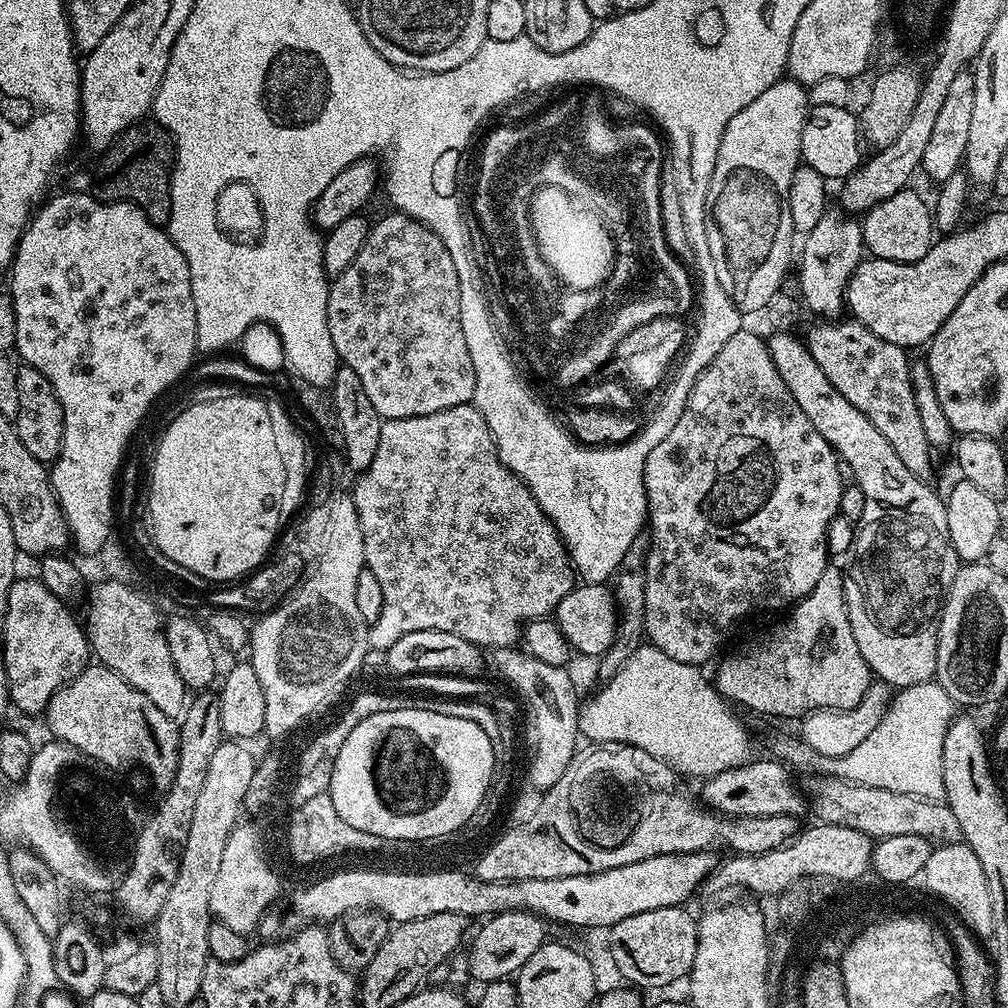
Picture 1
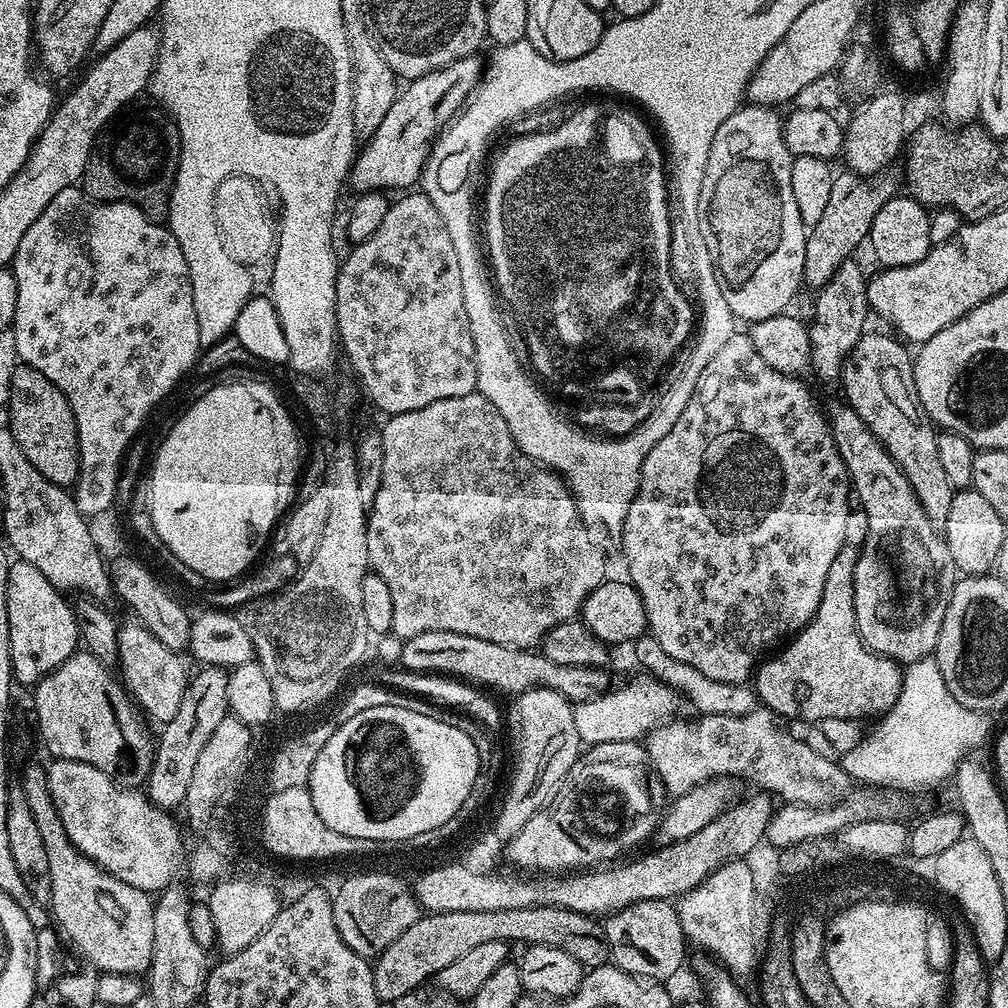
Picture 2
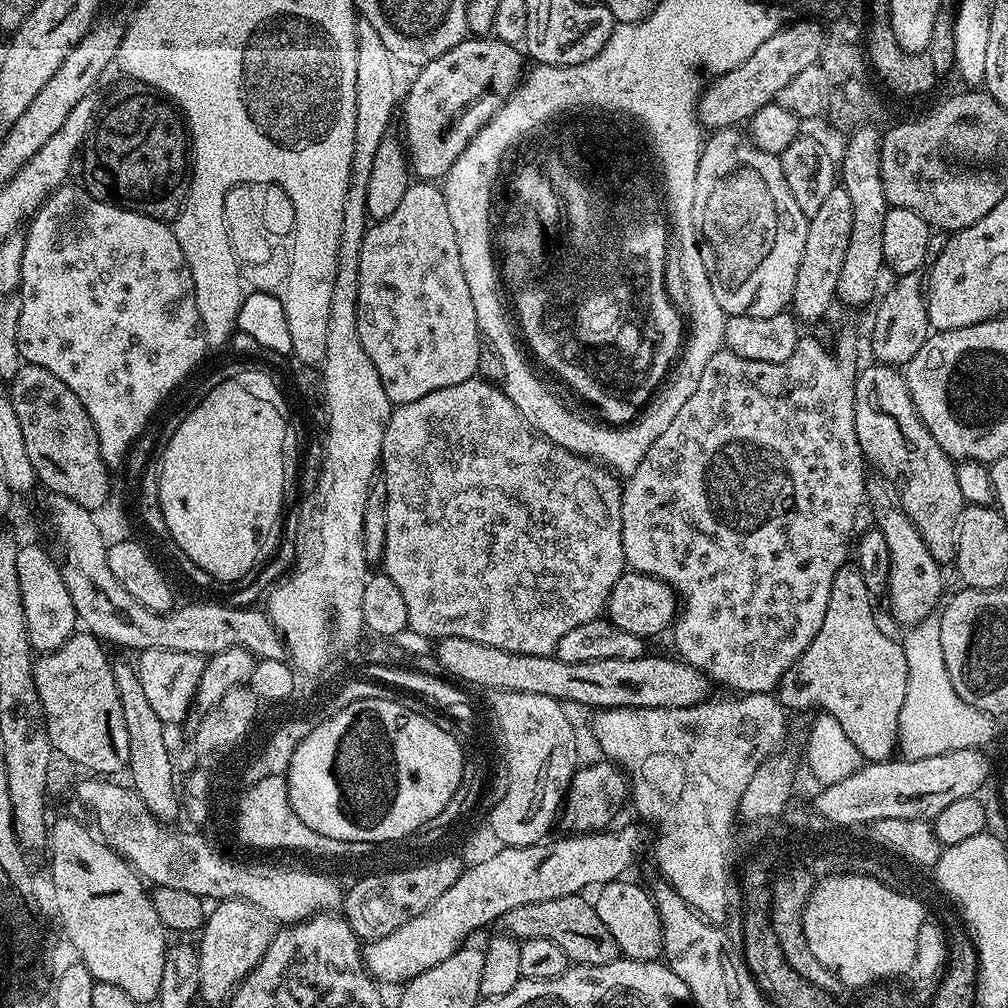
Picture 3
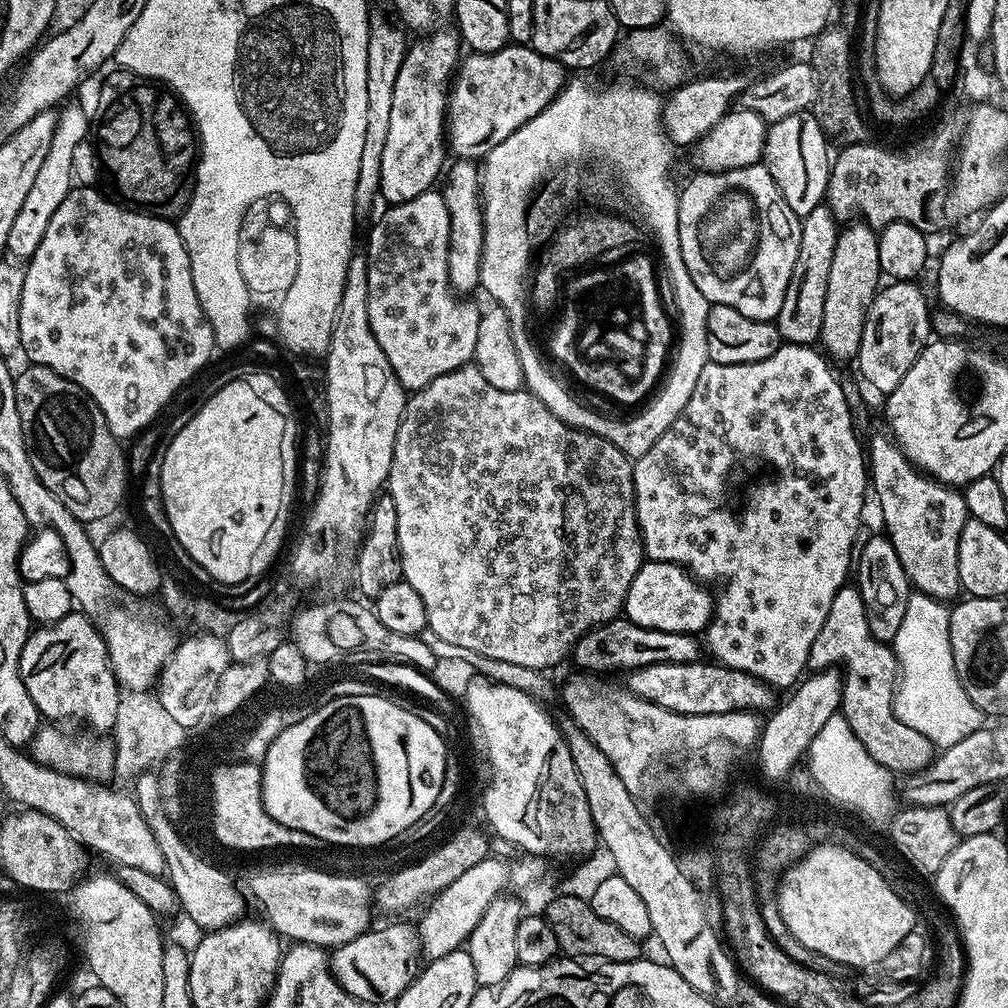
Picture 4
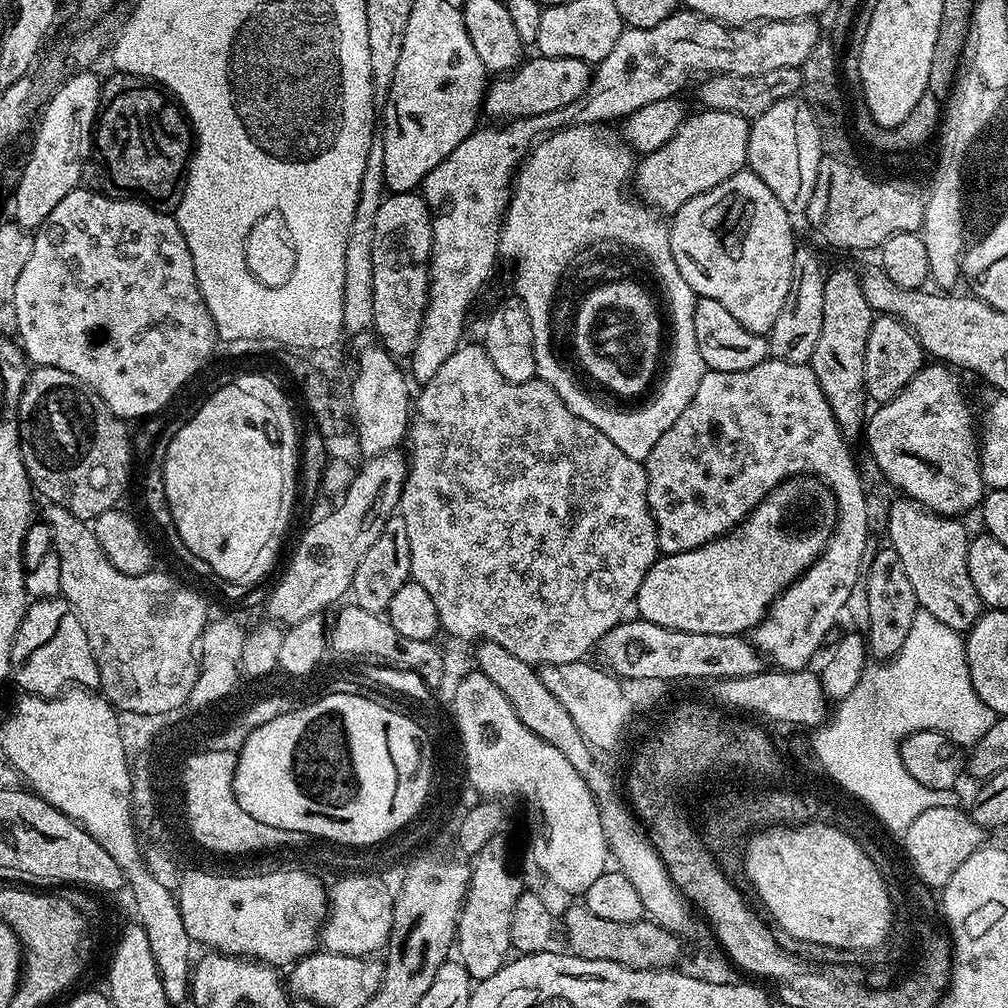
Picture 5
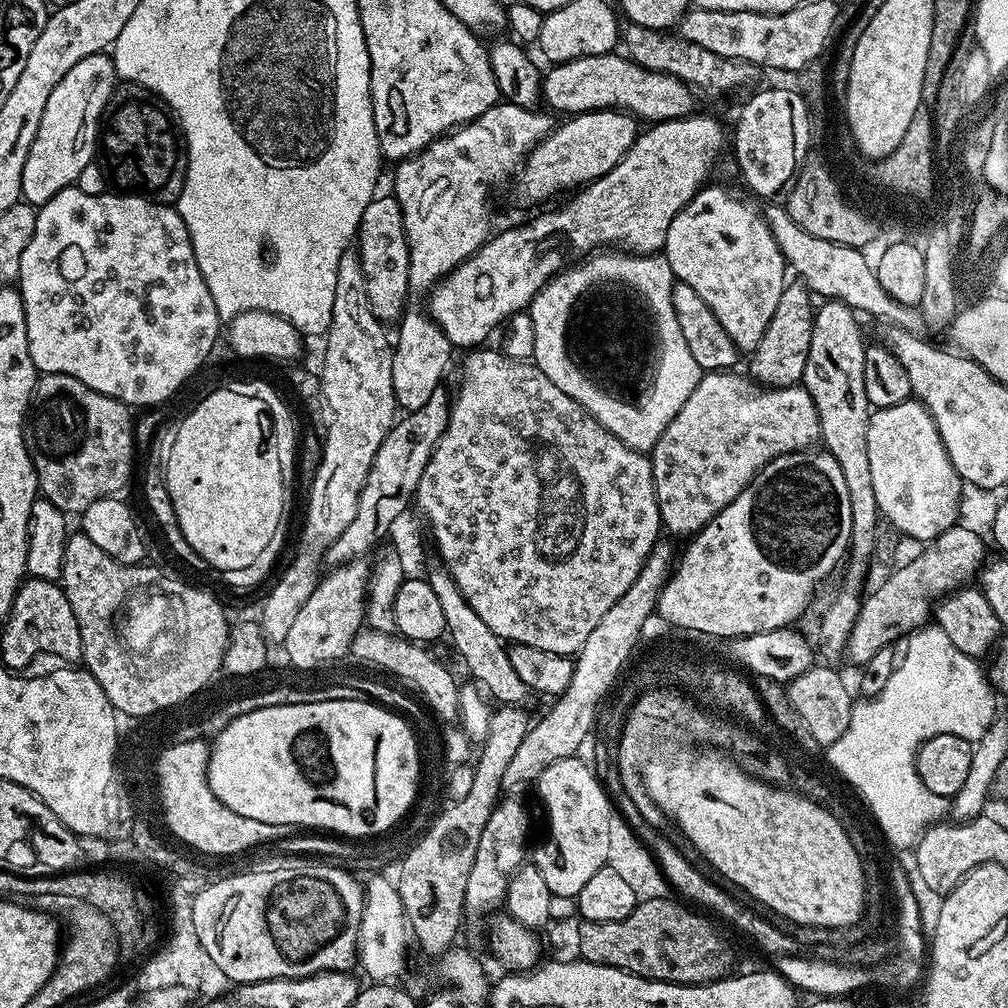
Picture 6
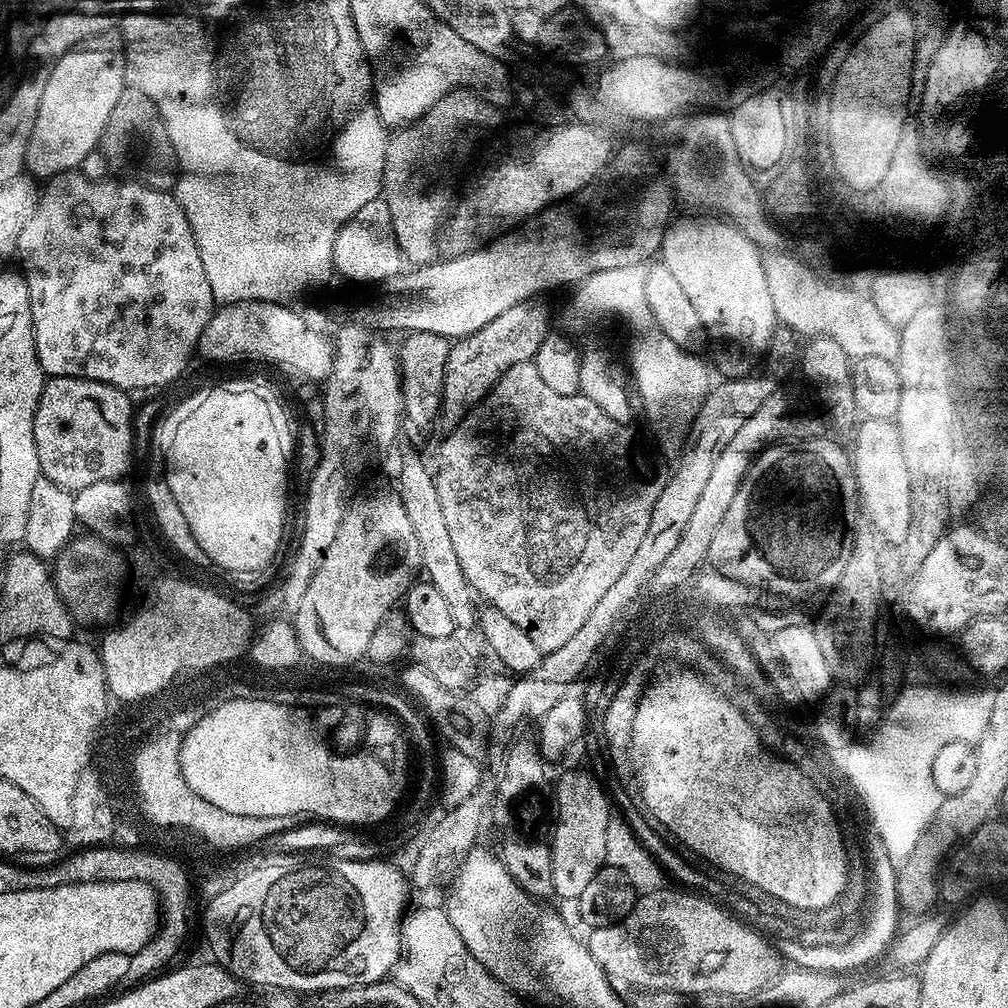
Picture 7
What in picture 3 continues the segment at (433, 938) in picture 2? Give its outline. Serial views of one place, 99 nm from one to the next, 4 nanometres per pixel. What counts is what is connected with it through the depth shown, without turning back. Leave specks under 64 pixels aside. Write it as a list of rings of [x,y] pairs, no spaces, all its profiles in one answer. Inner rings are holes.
[[[583,895],[566,898],[550,898],[550,902],[530,902],[522,906],[514,906],[498,921],[499,931],[517,940],[533,940],[546,938],[567,954],[573,965],[593,964],[602,966],[614,962],[620,956],[618,942],[614,942],[614,934],[606,930],[602,918],[598,918],[595,903],[591,899],[584,900]]]

